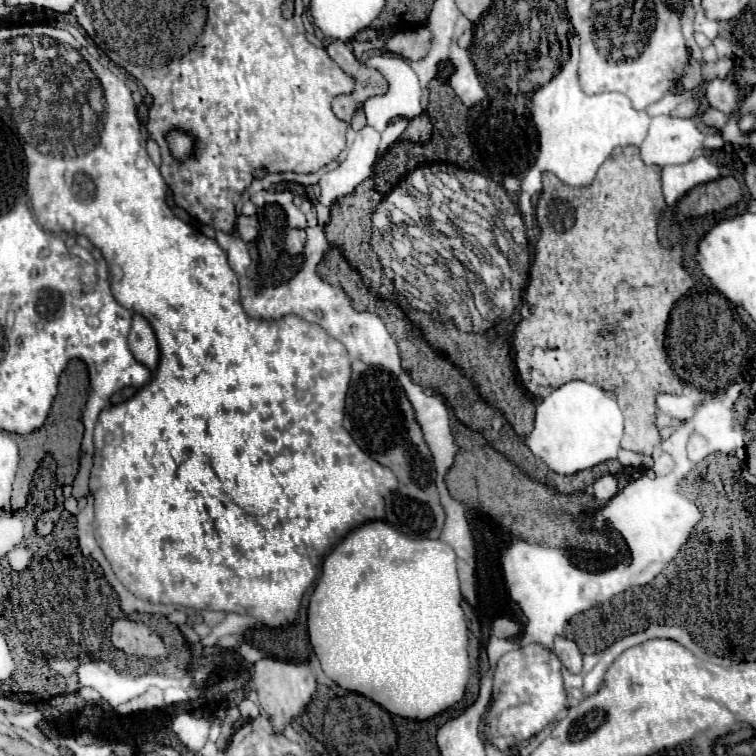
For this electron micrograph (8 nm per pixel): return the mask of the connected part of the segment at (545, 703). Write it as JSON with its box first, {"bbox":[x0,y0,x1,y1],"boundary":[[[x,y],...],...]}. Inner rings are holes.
{"bbox":[484,645,566,751],"boundary":[[[540,645],[520,647],[506,653],[498,661],[492,679],[492,701],[484,717],[486,739],[490,745],[504,751],[522,739],[532,739],[566,709],[566,691],[562,685],[560,667],[558,657]]]}

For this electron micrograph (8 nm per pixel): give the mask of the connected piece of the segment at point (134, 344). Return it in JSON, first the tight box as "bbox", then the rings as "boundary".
{"bbox":[128,313,158,371],"boundary":[[[134,313],[132,317],[132,331],[128,335],[128,345],[130,351],[134,353],[134,357],[138,357],[138,361],[142,361],[142,365],[146,365],[150,371],[156,369],[158,365],[158,341],[156,335],[150,327],[150,323],[146,321],[146,317]]]}

